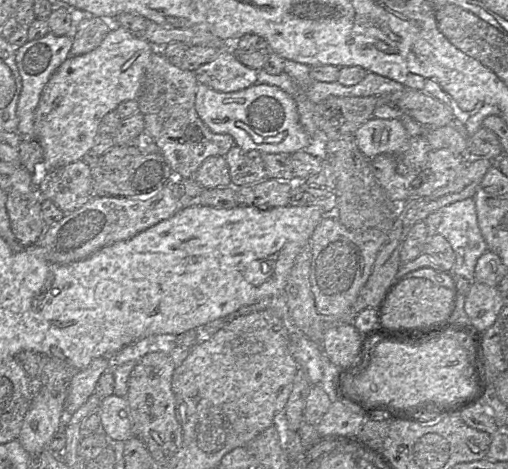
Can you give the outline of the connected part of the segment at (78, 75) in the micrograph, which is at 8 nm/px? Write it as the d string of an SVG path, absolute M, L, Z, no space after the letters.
M112 26L109 33L97 48L84 55L69 57L59 66L44 87L34 115L34 138L41 144L43 149L44 172L81 160L82 157L92 149L94 140L99 134L98 128L103 117L109 112L116 110L120 103L134 99L137 100L145 80L145 75L151 55L153 54L154 50L154 46L145 39L132 34L130 31L122 27Z

